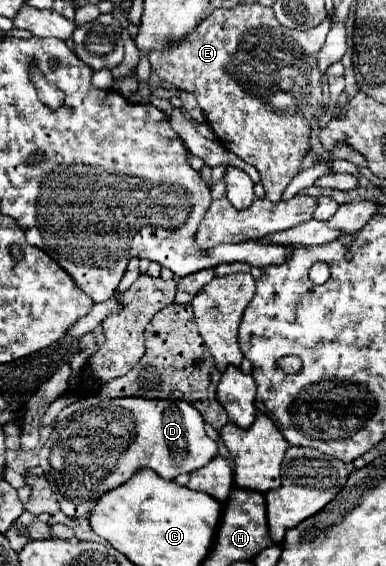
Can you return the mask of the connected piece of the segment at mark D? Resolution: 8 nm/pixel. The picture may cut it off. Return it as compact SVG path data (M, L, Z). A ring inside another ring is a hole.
M115 398L57 422L39 460L61 512L85 518L101 494L125 484L139 468L151 468L165 480L199 470L217 456L217 444L205 434L201 414L181 400Z

